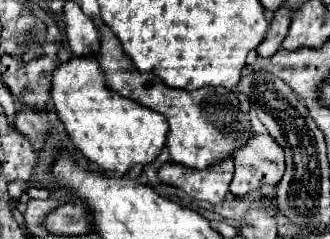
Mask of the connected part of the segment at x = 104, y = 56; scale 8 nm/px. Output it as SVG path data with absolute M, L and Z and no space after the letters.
M92 18L98 34L100 34L100 50L94 56L100 64L100 70L106 76L106 84L118 92L120 96L126 96L138 104L144 104L156 112L160 112L168 120L168 138L166 138L166 148L170 150L170 158L178 164L190 166L190 168L206 168L208 164L220 162L224 156L232 154L240 140L252 132L248 116L240 112L238 96L232 94L228 88L222 86L204 86L194 92L182 90L182 88L172 88L164 84L158 76L154 74L142 74L136 72L128 56L120 52L120 44L114 36L114 32L98 18Z

